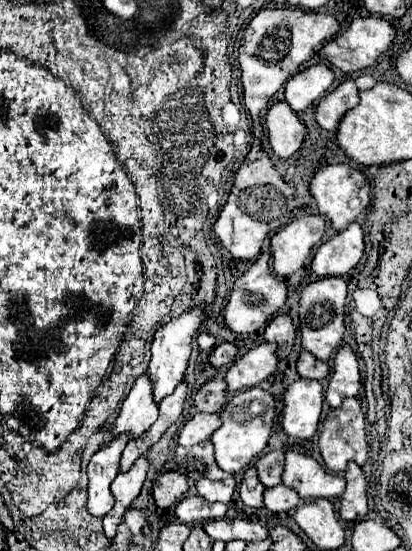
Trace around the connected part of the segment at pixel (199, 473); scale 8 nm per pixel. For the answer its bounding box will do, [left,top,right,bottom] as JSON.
[175,439,229,481]

